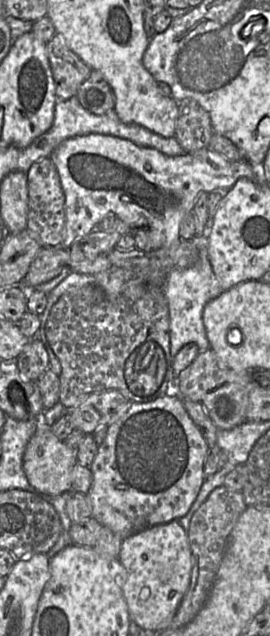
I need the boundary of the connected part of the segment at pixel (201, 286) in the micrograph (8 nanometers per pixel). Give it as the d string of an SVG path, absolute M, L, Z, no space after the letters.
M194 236L190 240L199 250L198 260L187 268L173 268L167 273L164 282L164 292L169 306L170 354L172 357L189 343L196 344L200 353L210 350L202 319L203 309L208 302L223 292L208 257L206 236Z

